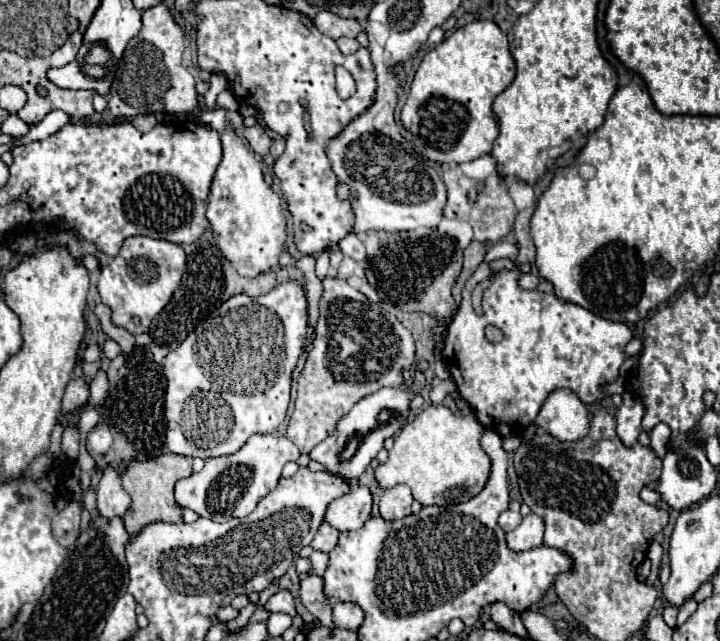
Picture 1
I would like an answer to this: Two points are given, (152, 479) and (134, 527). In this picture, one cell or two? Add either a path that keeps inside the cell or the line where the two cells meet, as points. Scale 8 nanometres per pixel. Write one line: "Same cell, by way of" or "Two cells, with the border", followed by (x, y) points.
Same cell, by way of (148, 504)

